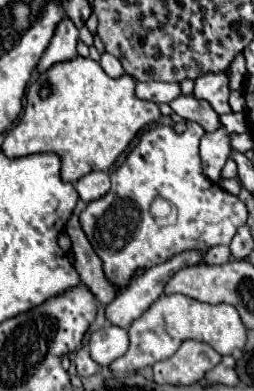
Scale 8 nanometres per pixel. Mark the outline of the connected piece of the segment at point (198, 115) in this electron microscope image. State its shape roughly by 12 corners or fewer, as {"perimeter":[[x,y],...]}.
{"perimeter":[[180,95],[170,107],[204,131],[216,131],[220,117],[208,101]]}

